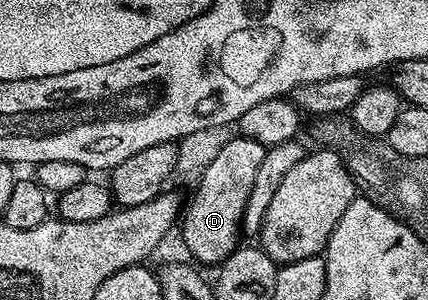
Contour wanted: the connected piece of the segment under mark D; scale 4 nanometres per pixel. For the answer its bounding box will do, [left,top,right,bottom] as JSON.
[179,135,266,265]

